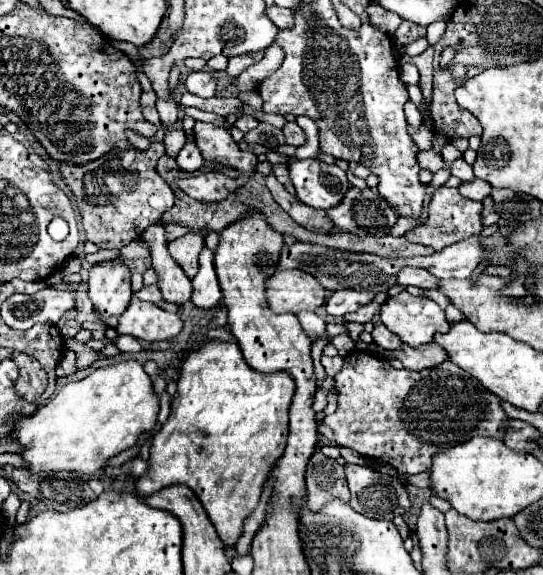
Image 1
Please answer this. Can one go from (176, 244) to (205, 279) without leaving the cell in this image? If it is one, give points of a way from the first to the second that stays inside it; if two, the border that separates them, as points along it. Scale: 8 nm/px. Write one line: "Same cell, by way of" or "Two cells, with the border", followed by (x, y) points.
Two cells, with the border (192, 280), (199, 270), (199, 255), (201, 254), (201, 251), (206, 247)

